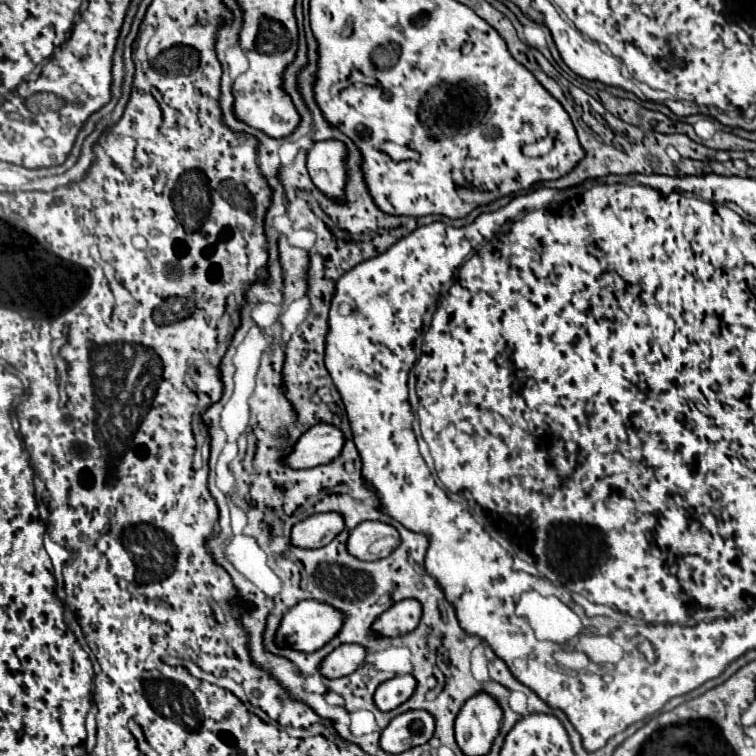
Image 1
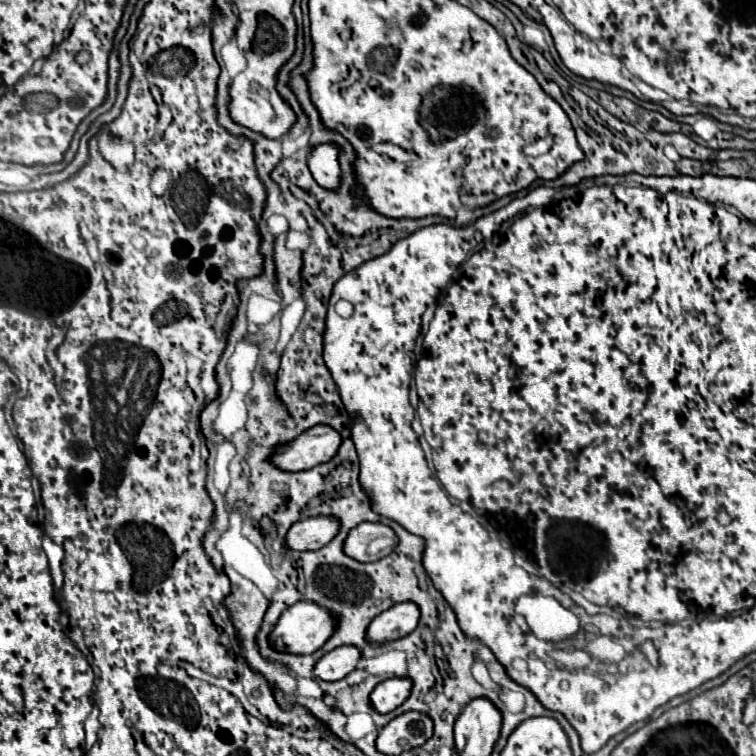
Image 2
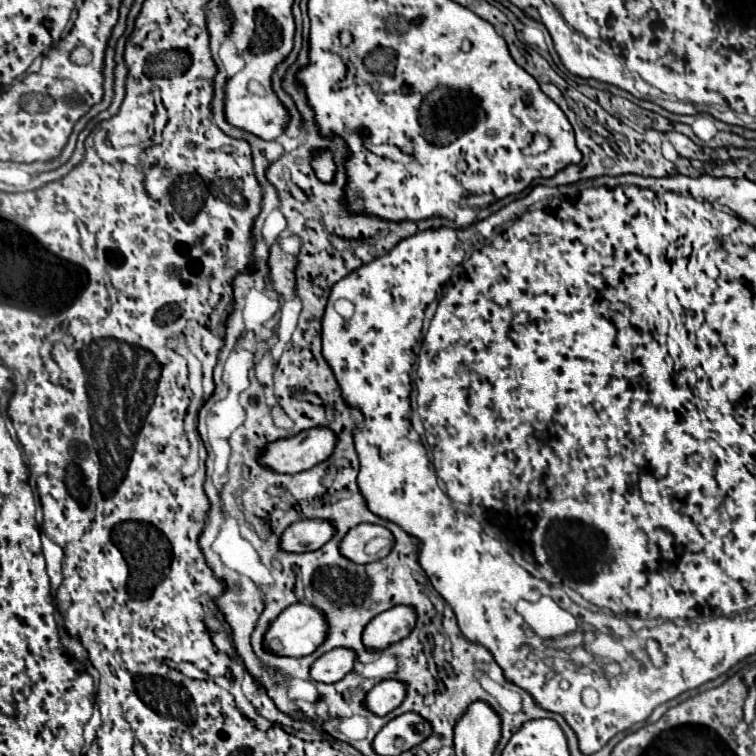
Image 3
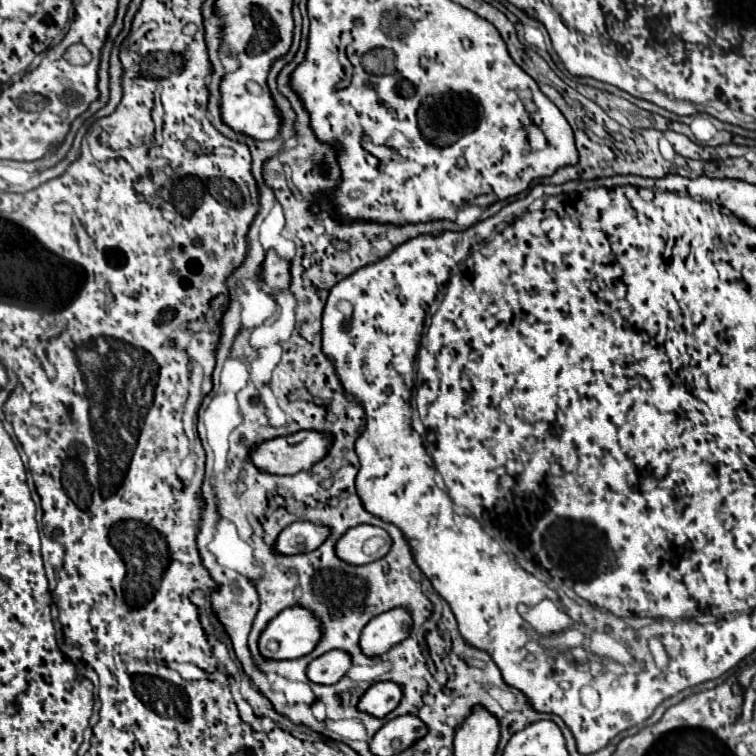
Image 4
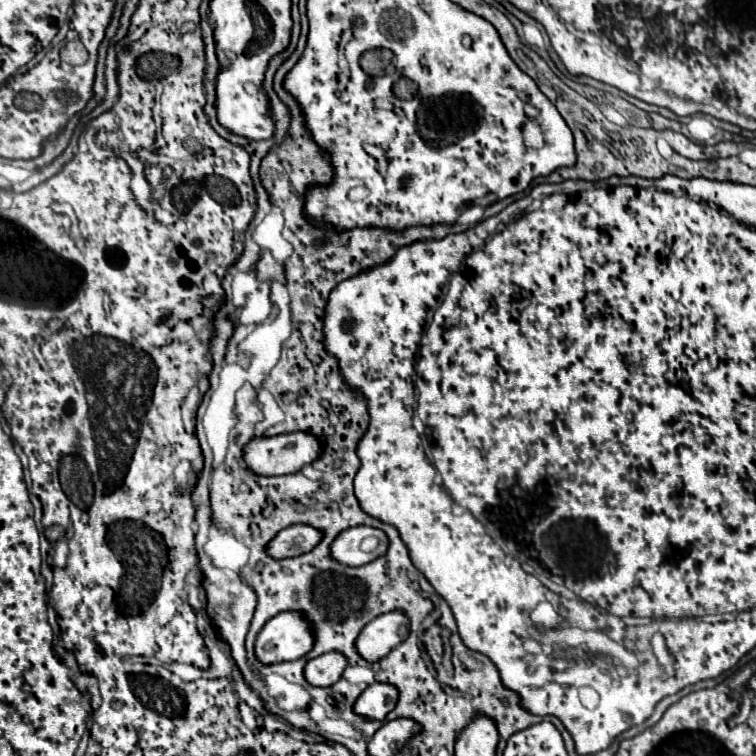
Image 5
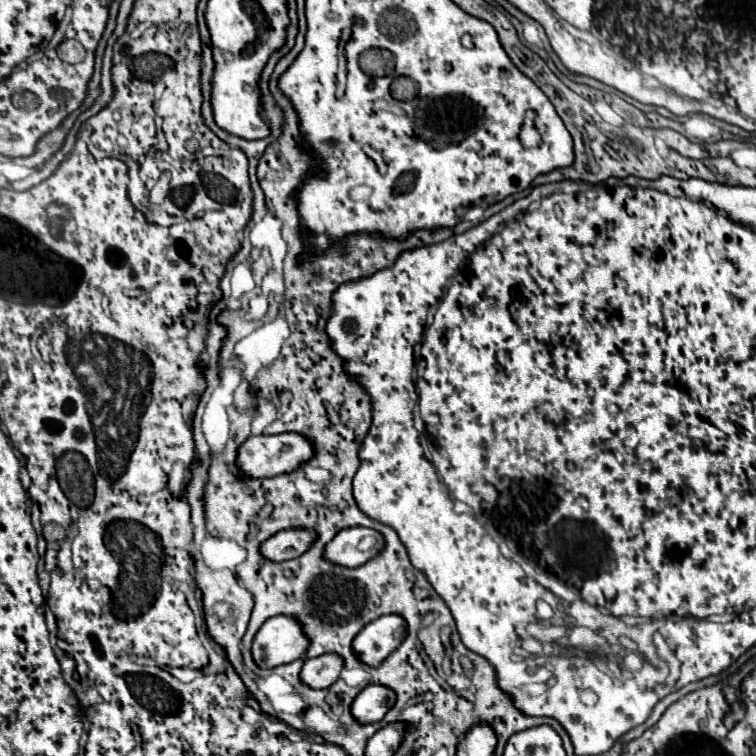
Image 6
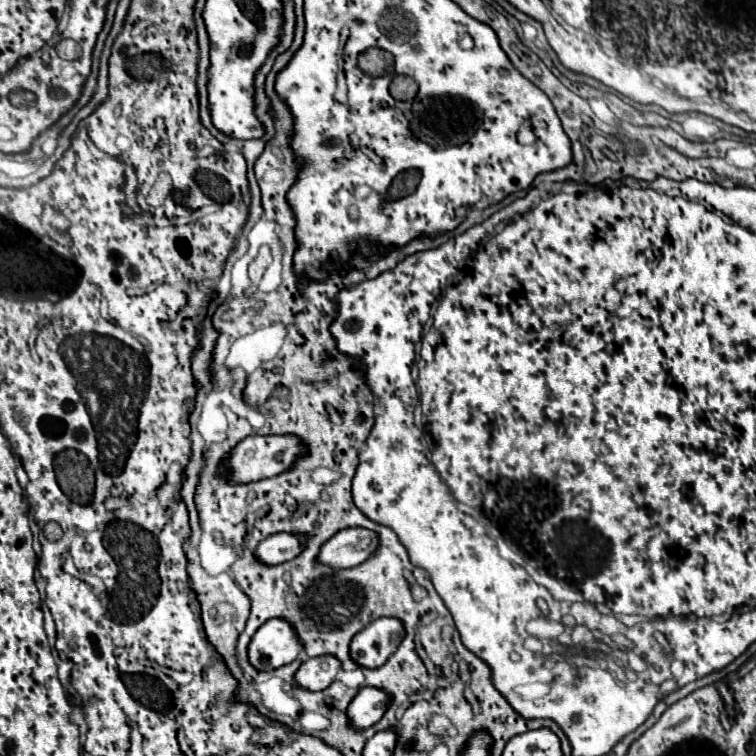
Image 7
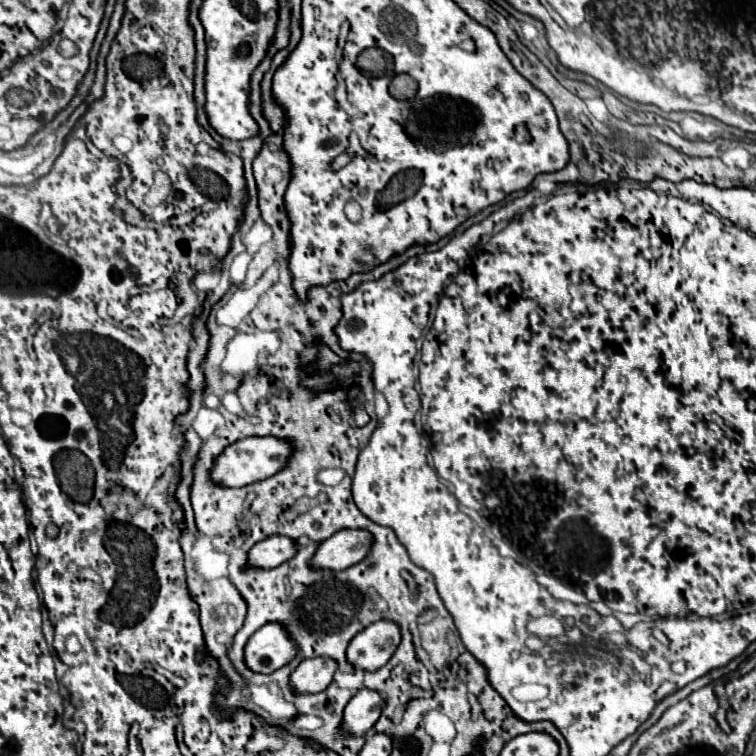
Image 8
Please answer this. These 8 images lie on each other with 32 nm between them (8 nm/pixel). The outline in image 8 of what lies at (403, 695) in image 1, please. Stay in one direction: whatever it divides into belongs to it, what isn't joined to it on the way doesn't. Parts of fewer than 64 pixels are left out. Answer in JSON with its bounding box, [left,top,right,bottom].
[344,688,384,736]

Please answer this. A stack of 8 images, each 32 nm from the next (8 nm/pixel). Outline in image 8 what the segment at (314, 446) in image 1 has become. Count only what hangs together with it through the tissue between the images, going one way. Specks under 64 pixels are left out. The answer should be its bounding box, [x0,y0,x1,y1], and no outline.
[212,436,292,486]

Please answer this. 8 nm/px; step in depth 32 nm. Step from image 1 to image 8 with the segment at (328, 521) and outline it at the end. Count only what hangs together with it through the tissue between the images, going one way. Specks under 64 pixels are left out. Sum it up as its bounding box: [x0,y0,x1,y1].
[250,536,298,568]

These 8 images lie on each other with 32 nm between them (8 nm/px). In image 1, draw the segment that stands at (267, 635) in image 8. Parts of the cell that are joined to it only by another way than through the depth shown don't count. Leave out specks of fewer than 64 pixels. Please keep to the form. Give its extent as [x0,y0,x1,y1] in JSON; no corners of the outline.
[278,600,344,652]

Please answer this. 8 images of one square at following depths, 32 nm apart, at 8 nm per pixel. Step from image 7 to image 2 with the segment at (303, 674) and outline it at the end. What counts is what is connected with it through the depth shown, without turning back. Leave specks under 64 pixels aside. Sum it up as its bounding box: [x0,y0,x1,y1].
[314,646,362,680]

